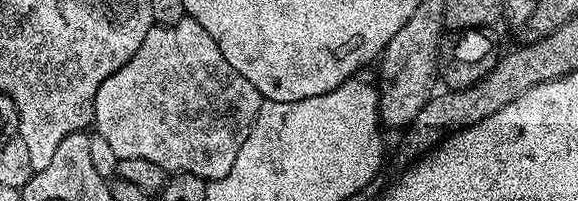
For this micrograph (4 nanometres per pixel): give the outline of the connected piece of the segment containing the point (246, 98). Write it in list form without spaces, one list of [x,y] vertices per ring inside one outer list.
[[[186,17],[170,27],[153,26],[131,61],[99,85],[93,102],[93,123],[118,159],[143,157],[143,161],[155,161],[166,173],[190,171],[200,179],[212,181],[231,173],[231,165],[235,165],[235,157],[239,157],[239,149],[247,141],[262,102],[259,89],[243,73],[235,73],[227,65],[227,57],[215,45],[215,37],[199,21]]]

